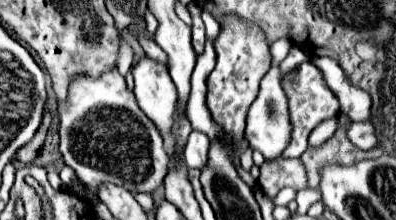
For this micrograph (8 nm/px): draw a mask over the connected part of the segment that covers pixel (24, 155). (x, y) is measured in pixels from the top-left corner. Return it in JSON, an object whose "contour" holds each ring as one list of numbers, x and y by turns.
{"contour":[[45,110,45,112,43,112,41,126,39,126,39,130,35,132,35,136,33,136,25,146,21,146,21,148,19,148,19,152,17,152,17,160,19,160,19,162,29,164,31,160,35,160,35,156,37,156,39,148,43,146,43,140,45,140,45,134,47,134,49,124,51,124,51,116,49,116,49,112]]}

